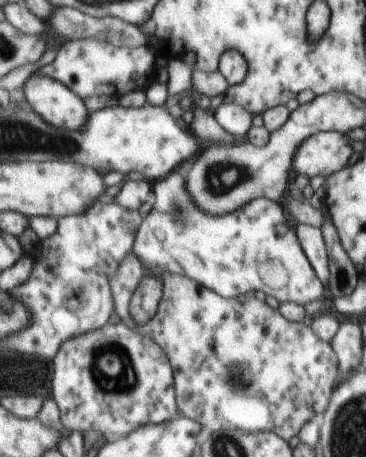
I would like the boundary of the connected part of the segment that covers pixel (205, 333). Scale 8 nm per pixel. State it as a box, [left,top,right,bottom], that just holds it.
[108,248,338,440]

